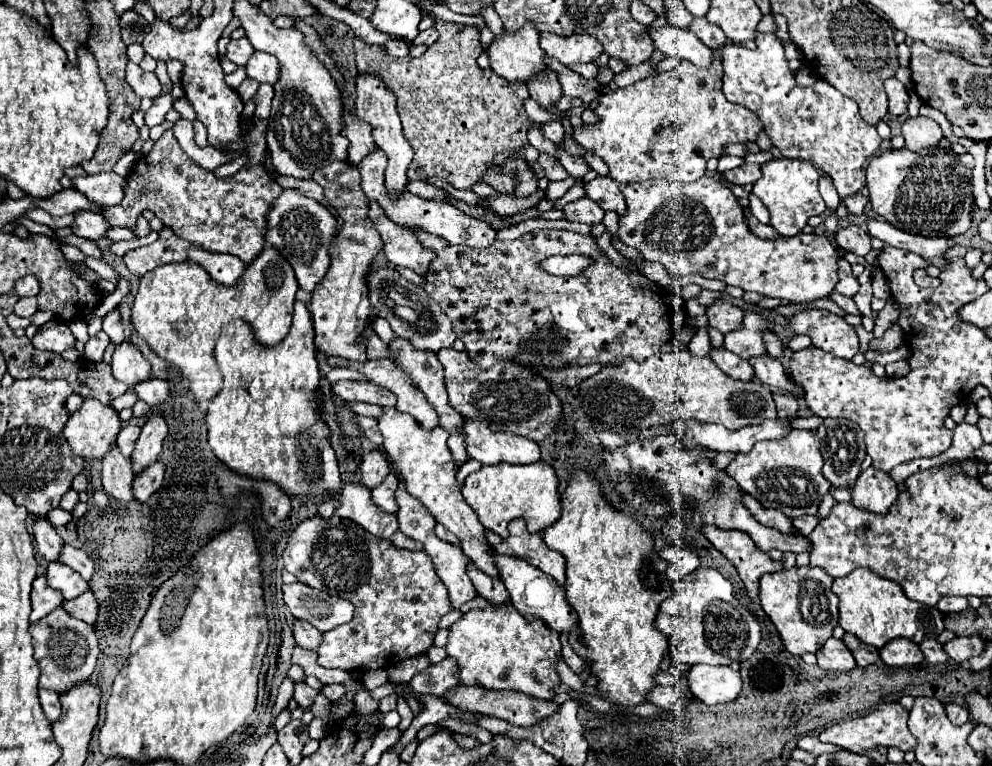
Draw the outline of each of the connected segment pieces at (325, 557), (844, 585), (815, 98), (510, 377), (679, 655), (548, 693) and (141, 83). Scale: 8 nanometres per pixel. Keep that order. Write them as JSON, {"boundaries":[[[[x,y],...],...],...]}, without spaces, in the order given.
{"boundaries":[[[[314,515],[302,521],[290,533],[282,559],[286,571],[296,575],[304,585],[340,595],[356,607],[354,617],[348,625],[336,627],[322,637],[322,645],[318,647],[318,663],[322,667],[338,667],[344,671],[372,671],[384,669],[400,659],[422,655],[432,647],[434,635],[438,631],[438,621],[450,611],[446,587],[442,587],[442,581],[438,579],[430,557],[424,551],[406,551],[394,545],[384,547],[384,539],[370,535],[366,529],[358,527],[358,523],[352,523],[350,519],[342,519],[338,515],[332,515],[330,519]]],[[[854,569],[848,577],[834,579],[832,593],[840,599],[840,627],[846,633],[852,633],[862,643],[884,647],[888,641],[896,637],[906,637],[914,643],[920,643],[920,649],[928,663],[948,663],[950,657],[942,649],[942,643],[936,639],[926,637],[938,637],[944,629],[942,615],[936,607],[926,607],[924,603],[916,603],[908,599],[902,589],[890,579],[878,577],[870,569]]],[[[758,33],[756,45],[754,51],[740,45],[722,47],[722,91],[726,99],[758,113],[764,131],[772,137],[772,143],[784,157],[812,161],[820,171],[832,177],[832,183],[842,197],[858,193],[866,181],[866,165],[882,141],[876,127],[860,117],[854,99],[842,95],[824,79],[816,79],[812,87],[798,87],[784,47],[774,33]]],[[[442,349],[438,361],[444,367],[444,385],[450,397],[450,405],[464,417],[488,421],[492,431],[510,431],[532,441],[540,441],[556,427],[562,405],[550,391],[550,385],[540,375],[526,377],[526,369],[512,361],[496,361],[488,369],[476,369],[466,351]]],[[[698,567],[696,571],[674,583],[672,595],[658,607],[654,627],[668,637],[674,665],[742,663],[756,651],[760,643],[758,621],[748,613],[746,607],[738,603],[732,591],[732,583],[710,567]]],[[[512,605],[468,611],[448,631],[446,653],[458,667],[458,683],[476,685],[492,691],[518,691],[536,699],[552,699],[562,681],[556,671],[560,659],[560,635],[546,631],[542,623],[526,623]]],[[[128,61],[128,67],[126,67],[126,81],[128,81],[128,85],[134,89],[134,93],[138,97],[156,99],[158,93],[160,93],[160,81],[156,79],[156,75],[142,71],[132,61]]]]}

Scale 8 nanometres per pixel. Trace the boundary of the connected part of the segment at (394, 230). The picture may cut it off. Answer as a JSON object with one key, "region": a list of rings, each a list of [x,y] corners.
{"region":[[[376,203],[370,207],[370,219],[384,241],[384,253],[388,261],[396,267],[408,267],[418,275],[426,275],[428,265],[434,261],[436,253],[422,247],[412,231],[404,231],[392,223]]]}

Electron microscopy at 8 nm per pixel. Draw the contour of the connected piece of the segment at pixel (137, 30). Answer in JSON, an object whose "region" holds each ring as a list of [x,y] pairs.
{"region":[[[126,11],[120,19],[122,23],[122,39],[126,45],[132,45],[132,43],[142,43],[150,25],[148,21],[138,15],[138,13],[132,13],[132,11]]]}

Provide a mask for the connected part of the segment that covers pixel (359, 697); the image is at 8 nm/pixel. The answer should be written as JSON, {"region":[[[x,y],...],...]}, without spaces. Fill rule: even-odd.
{"region":[[[360,689],[358,693],[356,693],[356,707],[358,707],[358,711],[360,713],[370,713],[370,711],[376,711],[378,709],[378,705],[380,705],[380,701],[376,701],[374,697],[370,697],[370,693],[368,693],[368,689]]]}

